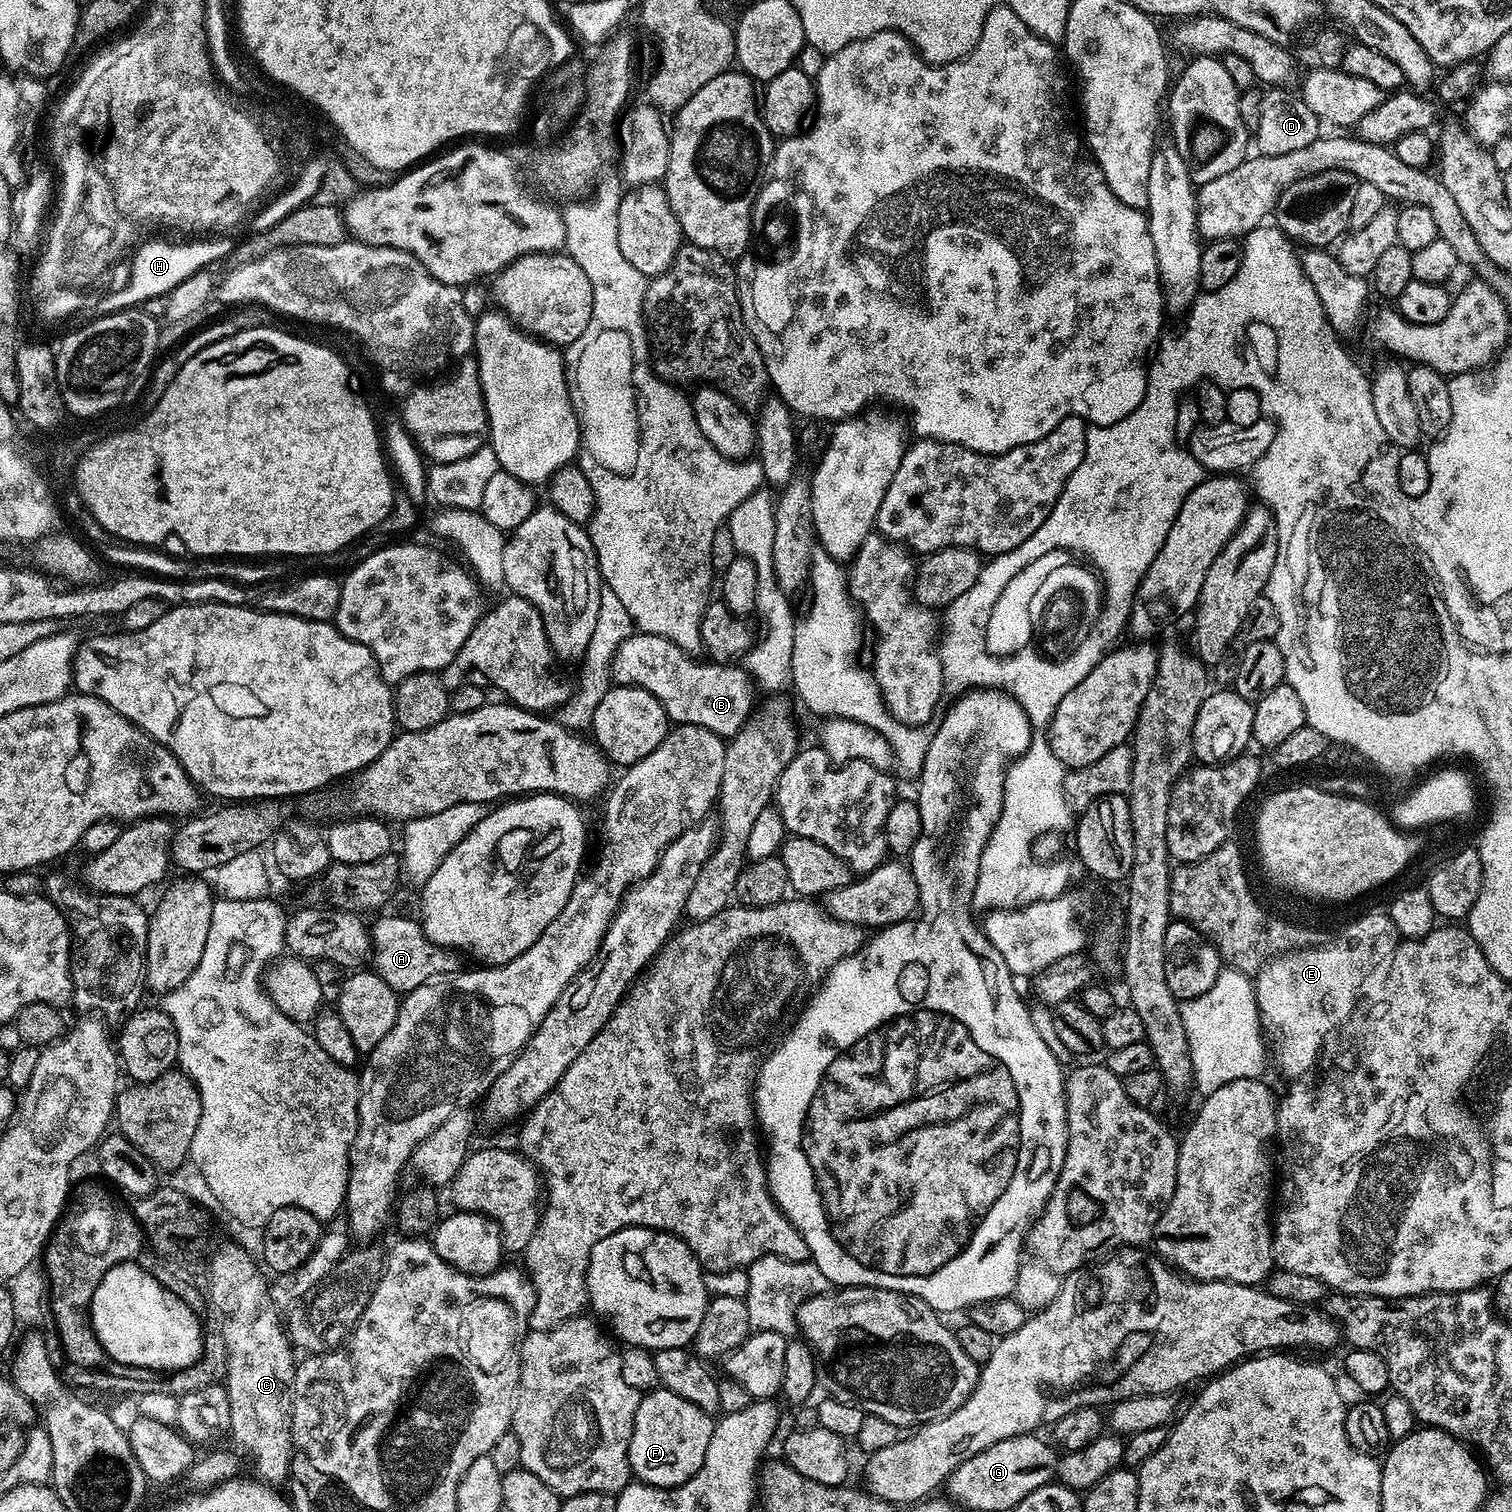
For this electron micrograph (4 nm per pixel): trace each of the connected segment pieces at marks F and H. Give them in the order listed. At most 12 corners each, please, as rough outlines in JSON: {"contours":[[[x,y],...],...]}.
{"contours":[[[666,1388],[643,1393],[633,1477],[686,1483],[706,1458],[711,1415]],[[150,238],[131,255],[126,284],[99,315],[168,294],[231,257],[235,239],[174,244]]]}

